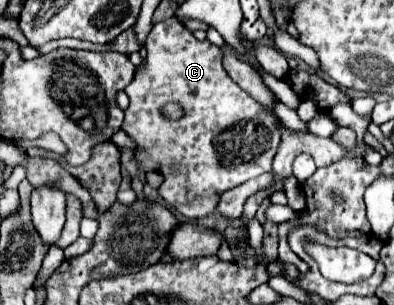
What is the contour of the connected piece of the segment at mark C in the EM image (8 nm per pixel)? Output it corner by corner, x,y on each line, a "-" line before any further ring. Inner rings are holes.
171,17
161,23
155,23
153,31
147,37
147,61
137,67
135,79
125,89
131,99
131,105
125,111
123,129
139,145
135,157
145,171
163,173
165,181
159,187
159,195
185,219
201,219
207,213
213,213
217,209
221,193
271,171
271,163
281,141
275,113
271,113
249,93
245,93
225,73
221,59
223,57
219,47
209,41
197,41
187,27
183,27
175,17
-
171,101
179,103
185,111
185,115
177,121
165,119
161,115
161,107

